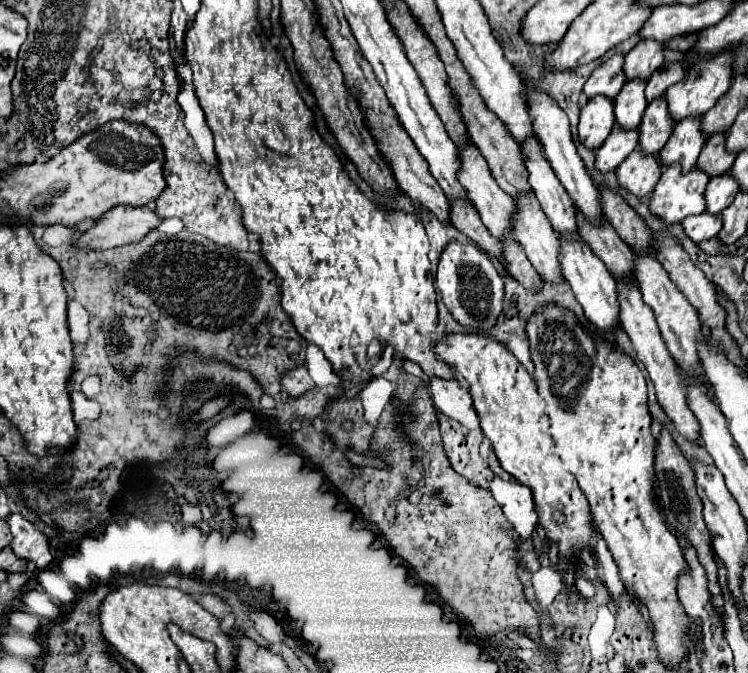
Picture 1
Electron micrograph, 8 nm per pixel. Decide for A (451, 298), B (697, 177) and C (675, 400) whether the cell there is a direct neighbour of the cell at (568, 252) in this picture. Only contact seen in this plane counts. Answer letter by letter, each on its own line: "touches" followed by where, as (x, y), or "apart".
A: apart
B: apart
C: touches (618, 303)

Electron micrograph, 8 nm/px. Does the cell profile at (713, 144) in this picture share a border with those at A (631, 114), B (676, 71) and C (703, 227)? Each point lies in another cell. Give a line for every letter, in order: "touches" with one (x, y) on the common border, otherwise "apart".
A: apart
B: apart
C: apart

